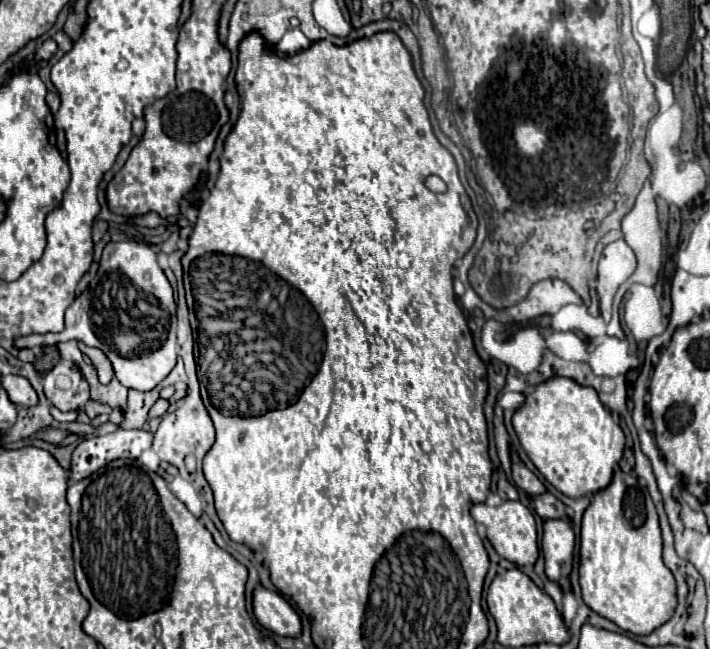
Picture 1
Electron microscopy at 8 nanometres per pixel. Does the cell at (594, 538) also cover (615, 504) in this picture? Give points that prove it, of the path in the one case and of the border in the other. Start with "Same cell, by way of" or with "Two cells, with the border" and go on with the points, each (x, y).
Same cell, by way of (608, 534)

